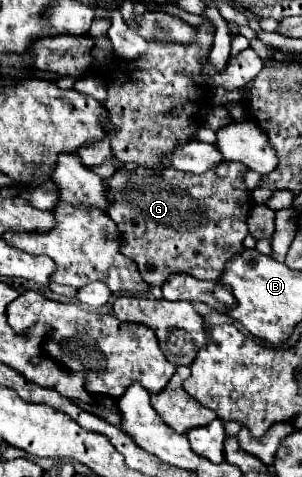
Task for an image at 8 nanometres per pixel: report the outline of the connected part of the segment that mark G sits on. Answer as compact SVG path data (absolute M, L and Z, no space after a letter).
M124 163L114 175L106 177L106 199L110 201L106 213L118 225L122 233L122 253L134 259L142 279L148 285L162 285L170 273L188 273L196 279L218 279L224 271L224 263L242 253L242 241L248 235L246 217L250 211L250 193L242 183L242 171L246 165L228 163L216 165L210 173L194 175L174 169L146 169L144 165Z

